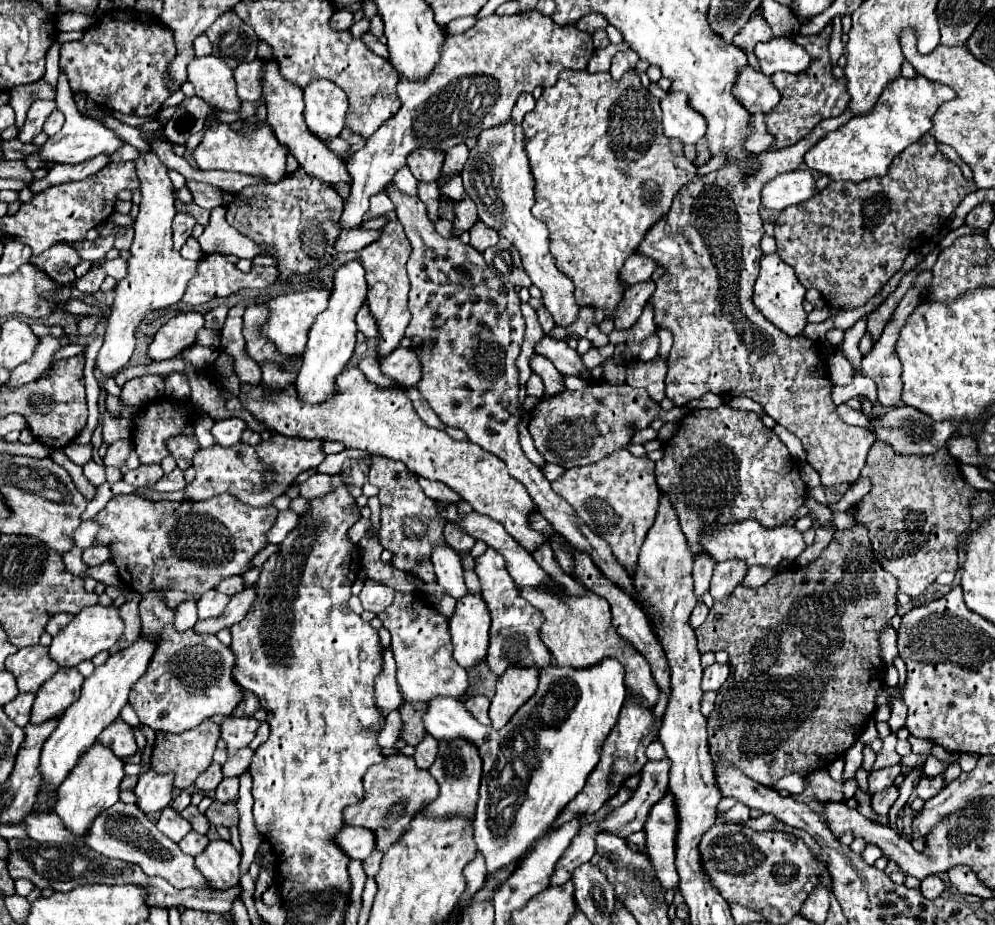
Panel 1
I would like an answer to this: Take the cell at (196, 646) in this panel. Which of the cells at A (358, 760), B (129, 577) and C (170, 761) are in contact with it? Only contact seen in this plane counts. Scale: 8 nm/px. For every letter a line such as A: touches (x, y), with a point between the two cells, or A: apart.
A: touches (232, 668)
B: touches (162, 598)
C: touches (184, 731)

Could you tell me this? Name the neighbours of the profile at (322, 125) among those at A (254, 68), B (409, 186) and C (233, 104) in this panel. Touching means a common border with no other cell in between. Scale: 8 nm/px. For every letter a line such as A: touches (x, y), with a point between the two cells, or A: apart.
A: apart
B: apart
C: apart

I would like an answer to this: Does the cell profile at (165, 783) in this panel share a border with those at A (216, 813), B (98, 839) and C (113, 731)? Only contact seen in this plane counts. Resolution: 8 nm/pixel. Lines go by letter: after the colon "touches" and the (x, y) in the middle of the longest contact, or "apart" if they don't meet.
A: apart
B: touches (141, 810)
C: apart

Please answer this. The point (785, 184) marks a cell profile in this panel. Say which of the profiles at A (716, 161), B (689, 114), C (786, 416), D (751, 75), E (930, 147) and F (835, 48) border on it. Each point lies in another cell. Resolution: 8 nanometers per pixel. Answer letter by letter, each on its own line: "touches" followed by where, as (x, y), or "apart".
A: apart
B: apart
C: touches (771, 179)
D: apart
E: touches (798, 203)
F: apart

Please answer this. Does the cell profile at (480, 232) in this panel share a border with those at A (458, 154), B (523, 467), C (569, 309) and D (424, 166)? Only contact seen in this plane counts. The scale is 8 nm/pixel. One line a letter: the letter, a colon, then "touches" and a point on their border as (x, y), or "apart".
A: apart
B: touches (475, 249)
C: touches (490, 226)
D: apart

